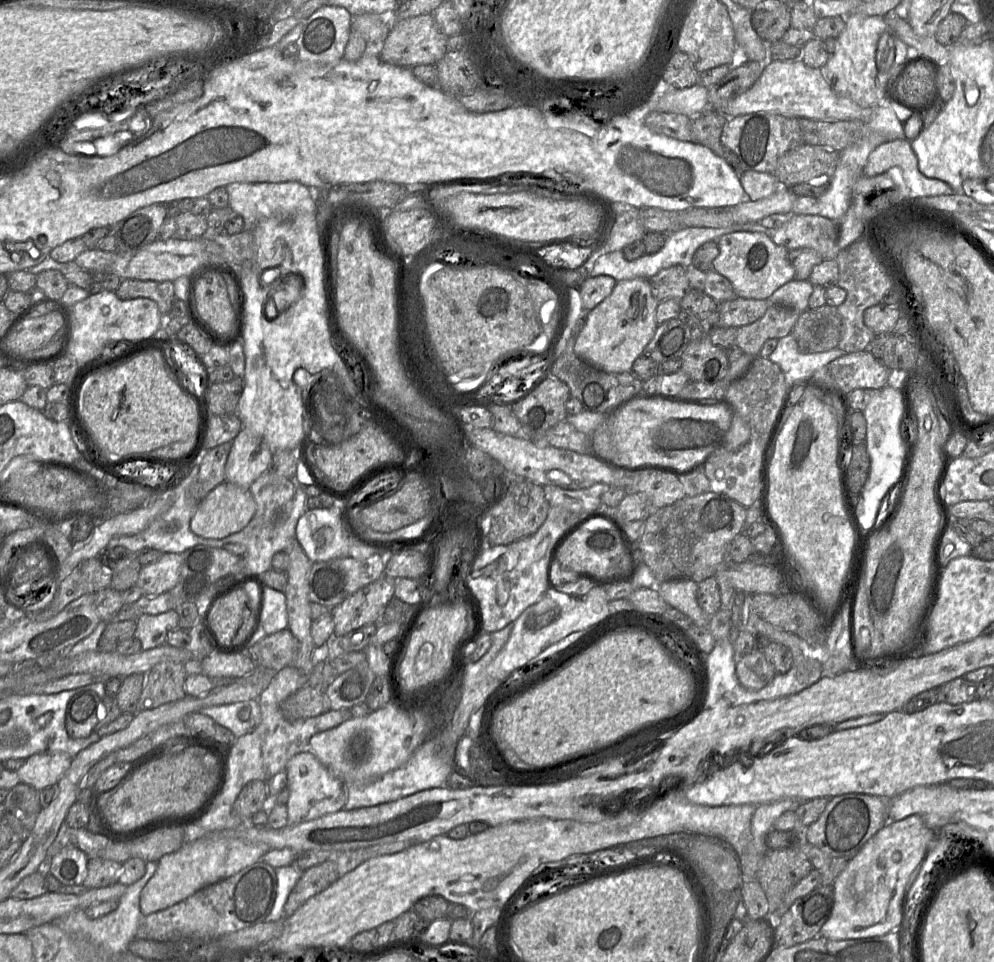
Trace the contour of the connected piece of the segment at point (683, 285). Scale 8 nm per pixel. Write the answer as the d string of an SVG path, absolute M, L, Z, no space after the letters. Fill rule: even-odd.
M680 265L663 269L648 280L652 295L658 302L666 299L680 300L692 289L686 268Z

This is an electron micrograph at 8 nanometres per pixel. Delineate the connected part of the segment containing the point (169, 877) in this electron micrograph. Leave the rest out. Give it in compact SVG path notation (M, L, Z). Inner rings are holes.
M220 831L208 833L192 842L185 843L178 850L162 856L157 869L140 894L140 911L143 916L167 909L202 890L227 879L247 866L262 860L271 850L265 844L252 844L238 838L227 837Z

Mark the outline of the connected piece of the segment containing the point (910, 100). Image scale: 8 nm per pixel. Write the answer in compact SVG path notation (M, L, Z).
M919 61L911 64L893 86L893 98L910 105L921 107L933 97L935 91L935 74L932 66Z

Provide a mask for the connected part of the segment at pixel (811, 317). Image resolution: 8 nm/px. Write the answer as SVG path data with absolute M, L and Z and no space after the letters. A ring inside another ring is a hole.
M825 304L801 312L792 334L803 353L825 352L837 347L843 336L843 324L837 307Z

